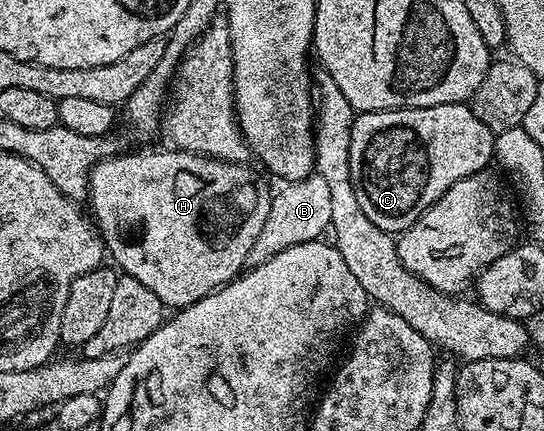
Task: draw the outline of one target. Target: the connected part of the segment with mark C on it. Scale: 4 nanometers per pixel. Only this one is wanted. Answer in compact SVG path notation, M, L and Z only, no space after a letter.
M447 103L446 105L430 105L429 107L399 107L393 111L361 111L357 114L356 120L352 122L350 129L349 163L354 197L358 197L358 205L362 205L362 213L366 213L366 217L370 217L370 221L374 221L374 225L378 225L378 229L389 233L399 233L410 225L414 225L414 221L418 221L418 217L423 213L425 207L434 205L434 201L438 201L438 197L442 197L442 193L446 193L446 189L450 189L450 185L454 185L454 181L485 170L493 162L493 159L494 132L486 125L482 125L482 121L478 121L478 117L474 117L468 103Z

